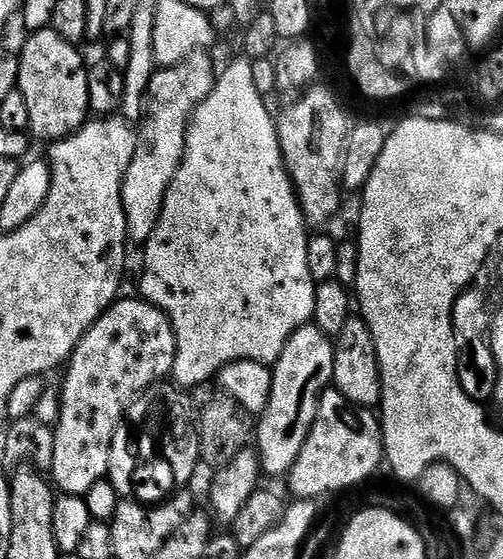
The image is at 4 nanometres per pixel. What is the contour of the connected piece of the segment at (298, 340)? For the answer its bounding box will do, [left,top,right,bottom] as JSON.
[255,325,334,476]

